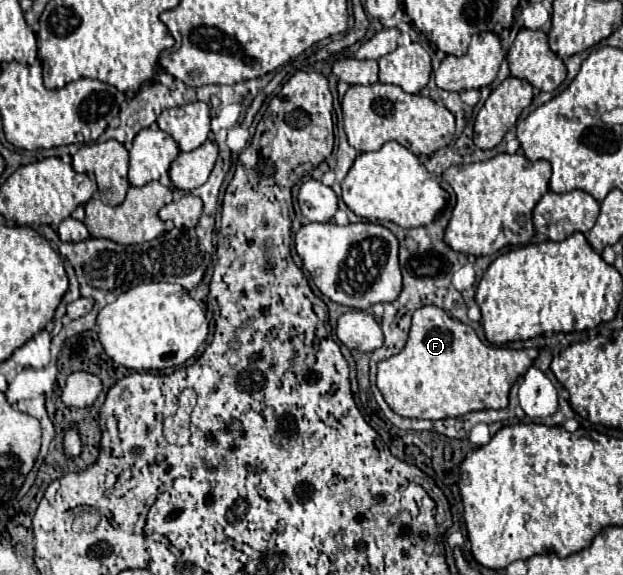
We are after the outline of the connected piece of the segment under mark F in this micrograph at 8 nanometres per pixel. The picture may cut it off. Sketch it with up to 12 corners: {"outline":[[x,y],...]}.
{"outline":[[413,314],[377,388],[405,418],[507,408],[537,350]]}

